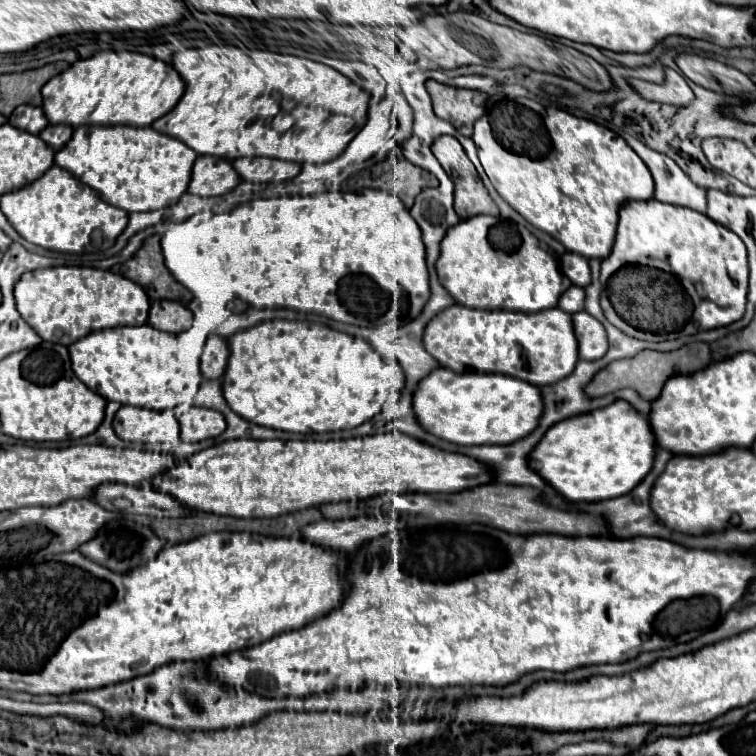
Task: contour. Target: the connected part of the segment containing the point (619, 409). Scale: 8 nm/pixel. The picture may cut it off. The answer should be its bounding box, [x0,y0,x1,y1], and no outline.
[531,401,657,501]

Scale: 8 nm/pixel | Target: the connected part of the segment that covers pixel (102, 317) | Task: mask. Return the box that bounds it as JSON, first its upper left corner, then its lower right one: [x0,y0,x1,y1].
[15,267,149,347]

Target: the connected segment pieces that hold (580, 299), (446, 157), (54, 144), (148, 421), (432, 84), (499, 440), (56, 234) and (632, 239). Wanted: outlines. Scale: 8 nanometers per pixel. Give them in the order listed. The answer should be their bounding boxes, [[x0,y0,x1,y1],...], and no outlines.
[[559,287,585,313],[431,137,499,219],[41,125,73,151],[113,405,179,443],[425,79,487,137],[413,367,543,445],[1,165,127,253],[600,199,747,335]]

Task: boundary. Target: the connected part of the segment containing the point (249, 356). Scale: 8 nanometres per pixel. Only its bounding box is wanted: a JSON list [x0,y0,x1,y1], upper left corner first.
[223,319,391,433]

